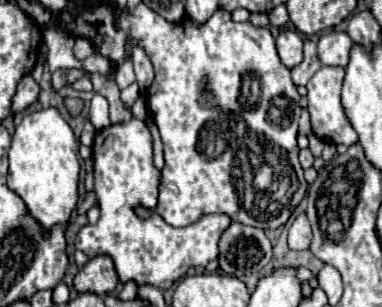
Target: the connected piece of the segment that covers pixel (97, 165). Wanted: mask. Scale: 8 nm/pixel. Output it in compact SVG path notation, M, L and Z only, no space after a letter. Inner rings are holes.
M132 118L130 122L122 124L112 124L96 134L96 142L92 146L94 154L94 190L100 206L100 220L96 224L84 226L78 236L76 236L76 250L82 250L90 258L106 254L112 258L120 282L136 280L138 284L154 284L160 290L170 288L176 280L180 280L188 268L192 266L206 266L210 260L218 256L218 240L222 232L228 228L232 222L226 214L210 214L202 216L198 222L184 226L184 228L174 228L168 226L156 212L148 218L138 218L136 216L136 206L148 206L156 208L158 202L158 184L160 184L160 170L152 164L152 138L150 130L142 120Z

